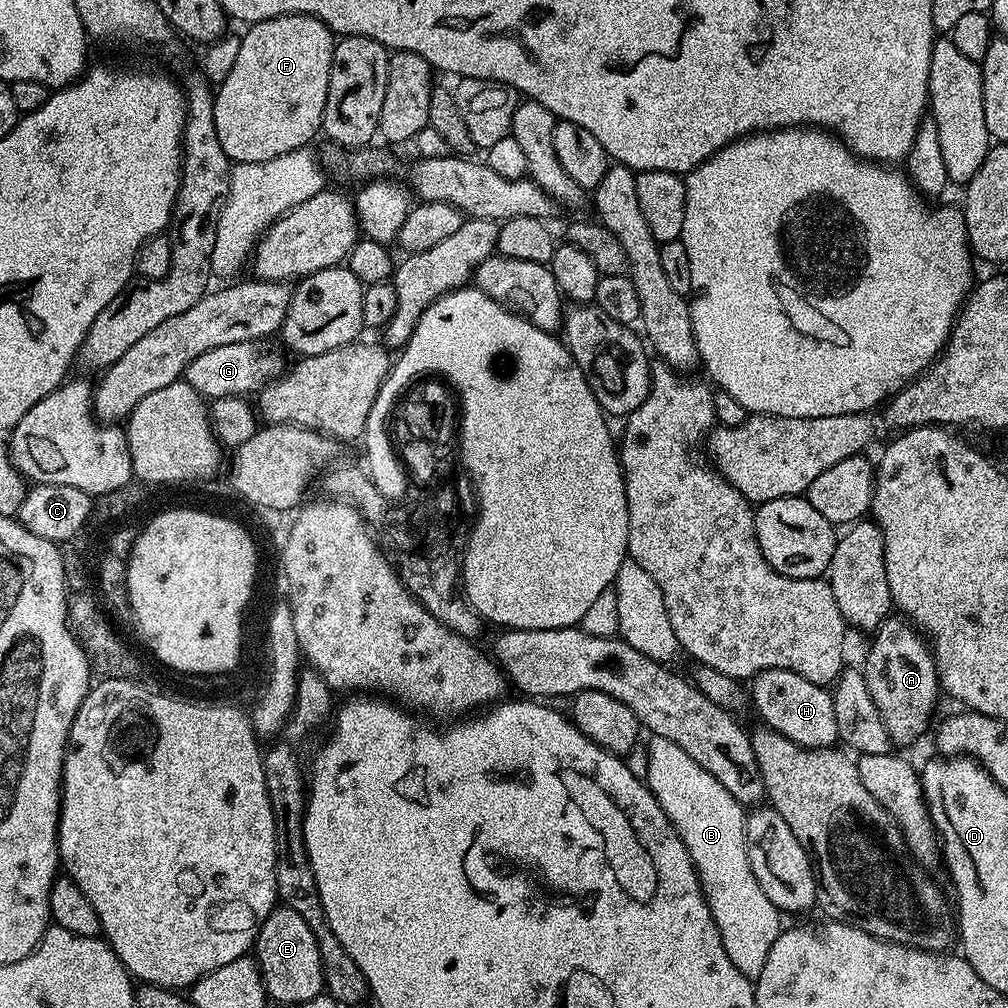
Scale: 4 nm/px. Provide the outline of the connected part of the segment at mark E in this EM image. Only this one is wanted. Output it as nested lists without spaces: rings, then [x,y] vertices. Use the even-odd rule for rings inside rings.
[[[277,906],[260,923],[254,945],[254,959],[260,968],[269,1001],[294,1006],[298,1002],[310,1002],[325,991],[324,967],[314,938],[314,930],[306,926],[306,918],[294,910]]]

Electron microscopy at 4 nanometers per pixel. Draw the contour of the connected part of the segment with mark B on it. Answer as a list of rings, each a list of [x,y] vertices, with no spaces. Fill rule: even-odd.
[[[652,736],[647,741],[648,776],[645,783],[670,818],[676,833],[696,866],[704,896],[708,899],[714,922],[722,934],[726,954],[743,976],[755,978],[766,966],[766,954],[782,931],[781,913],[766,894],[750,866],[745,845],[745,807],[738,803],[718,778],[703,770],[668,738]]]

